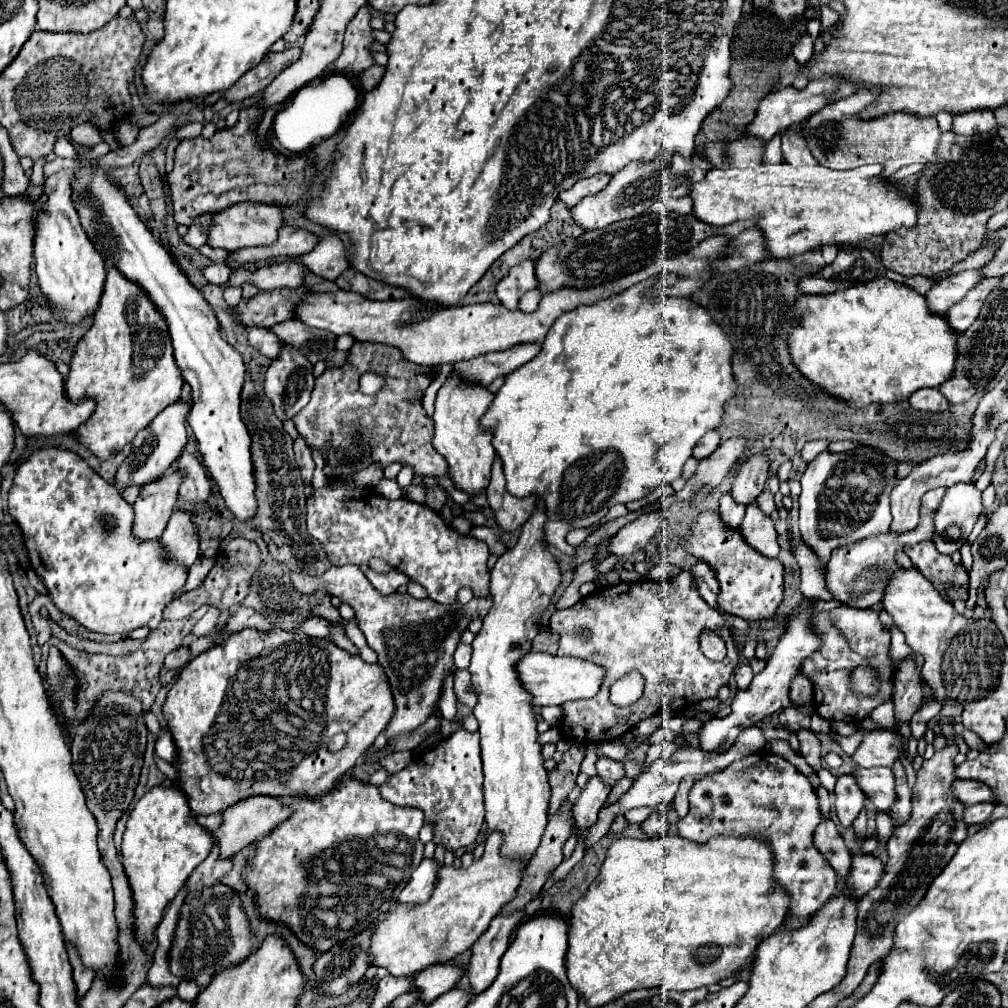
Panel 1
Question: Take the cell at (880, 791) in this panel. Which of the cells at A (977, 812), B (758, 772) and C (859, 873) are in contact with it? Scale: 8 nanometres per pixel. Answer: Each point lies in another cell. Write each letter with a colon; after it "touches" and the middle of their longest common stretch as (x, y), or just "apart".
A: apart
B: apart
C: apart

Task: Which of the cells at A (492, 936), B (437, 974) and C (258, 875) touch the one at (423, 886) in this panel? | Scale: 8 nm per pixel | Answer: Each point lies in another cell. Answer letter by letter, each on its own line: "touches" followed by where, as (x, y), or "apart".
A: apart
B: apart
C: touches (408, 881)

